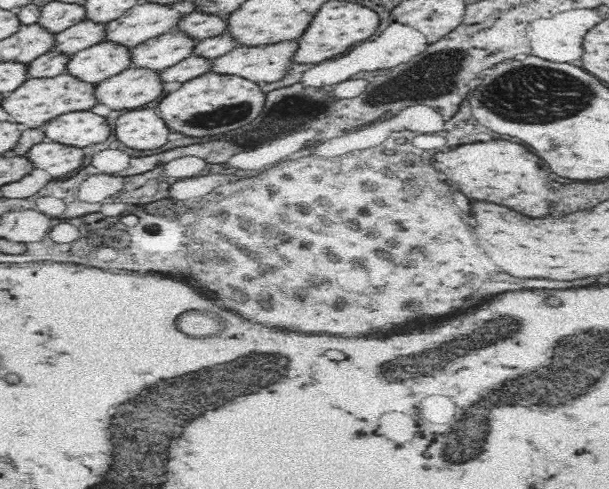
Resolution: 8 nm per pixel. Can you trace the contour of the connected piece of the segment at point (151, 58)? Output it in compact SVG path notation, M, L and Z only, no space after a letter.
M174 29L132 48L132 67L163 69L181 63L190 57L198 41L185 30Z

